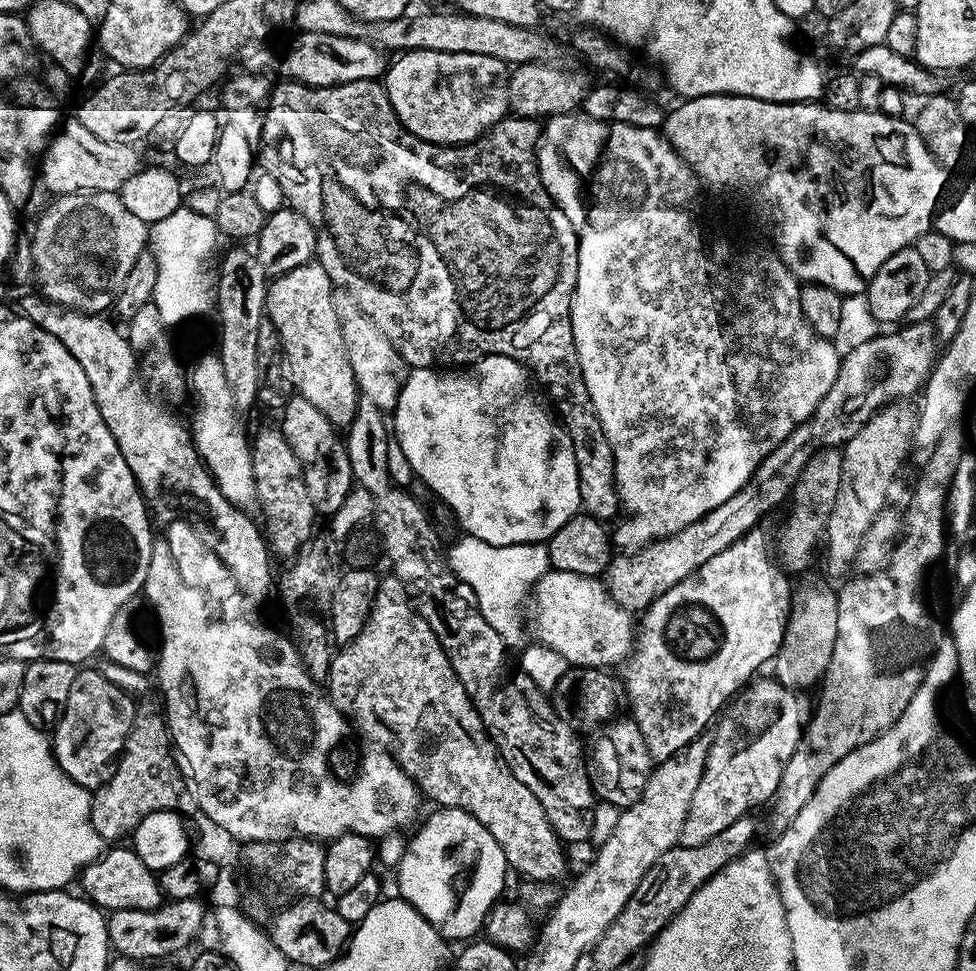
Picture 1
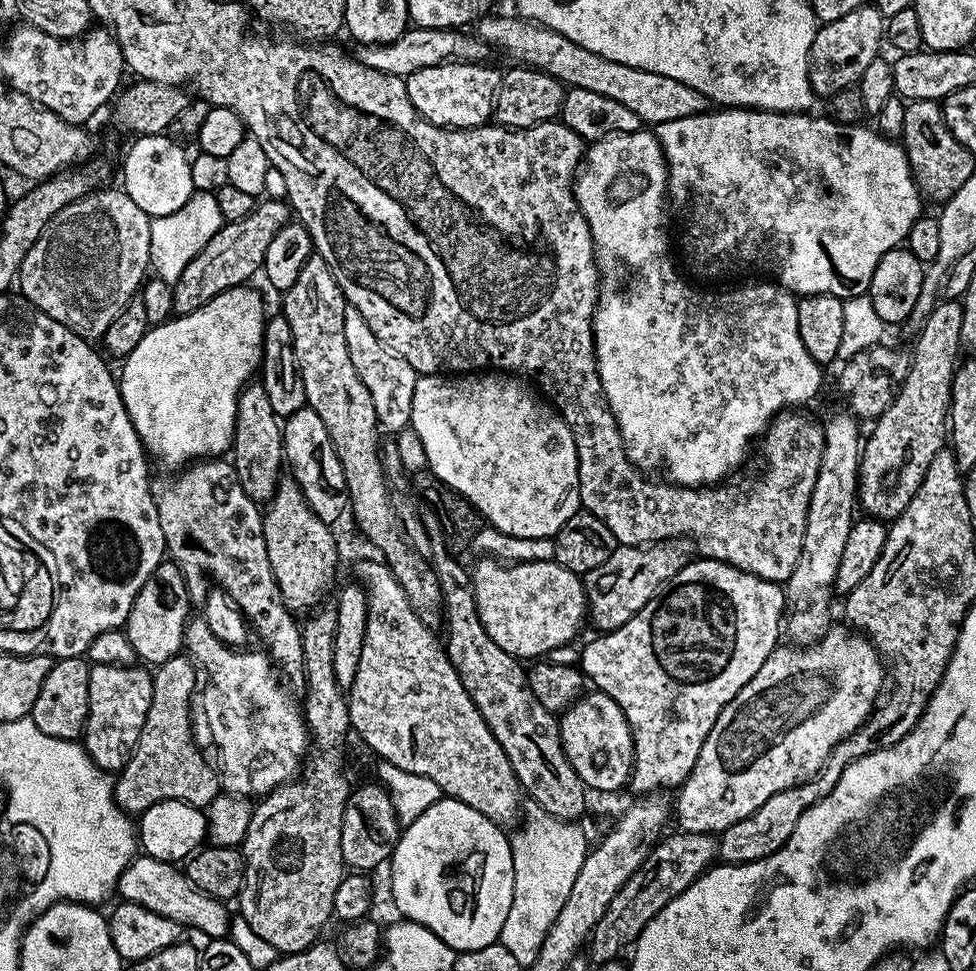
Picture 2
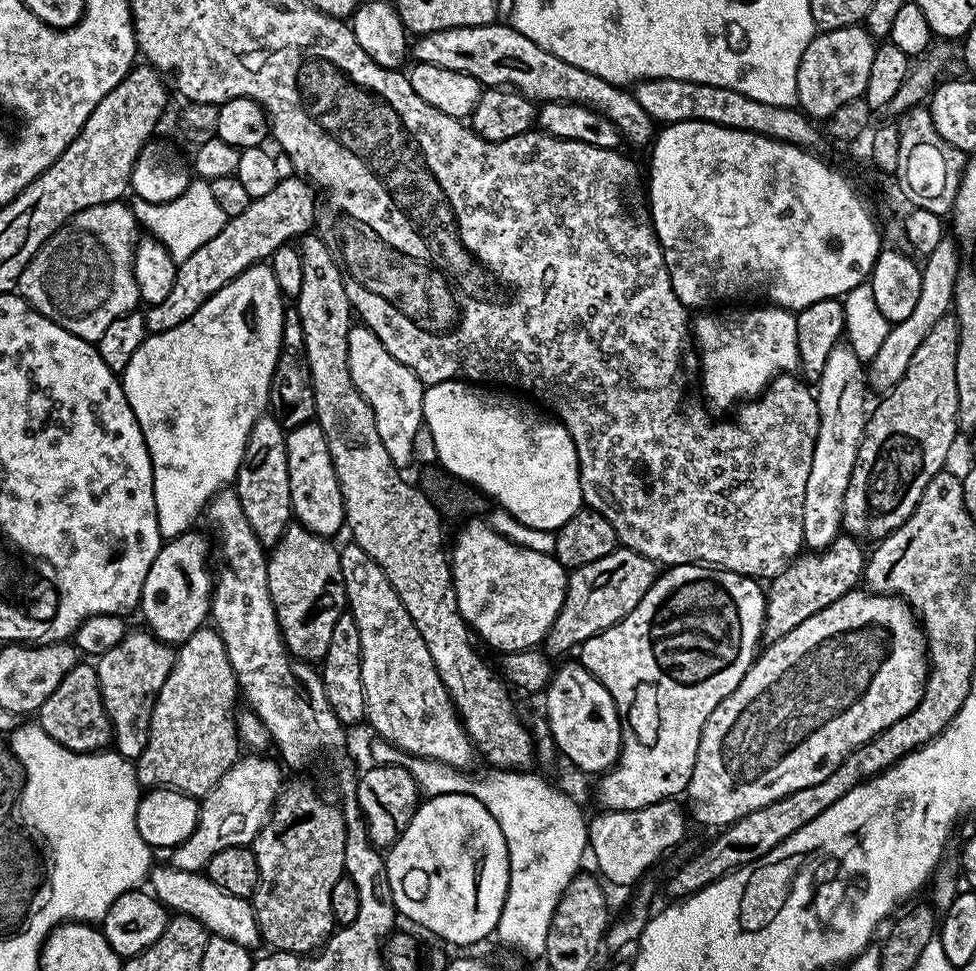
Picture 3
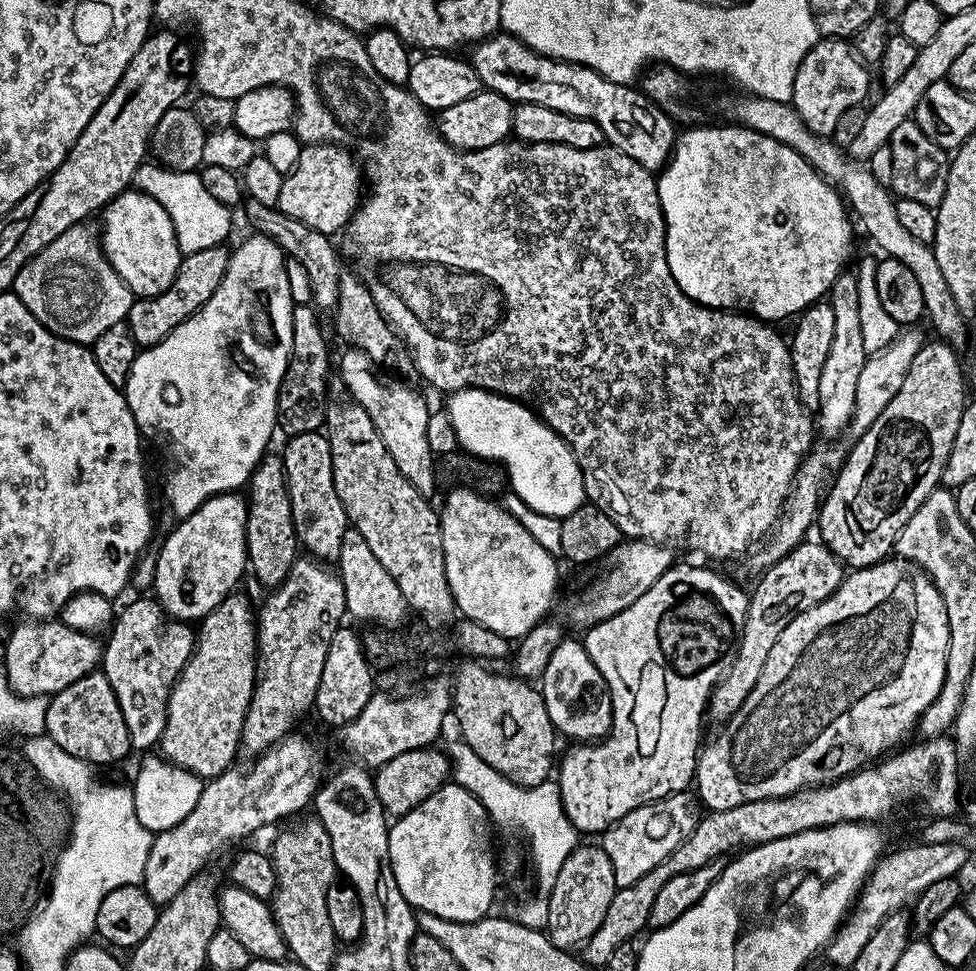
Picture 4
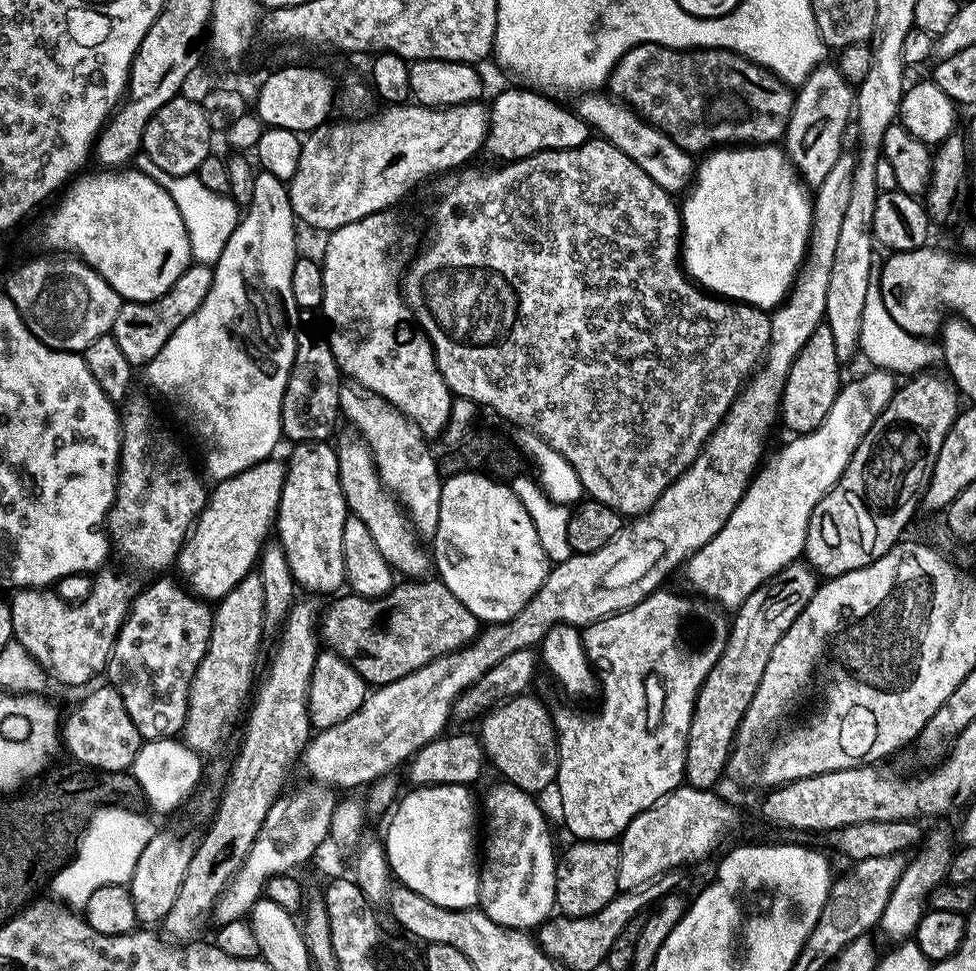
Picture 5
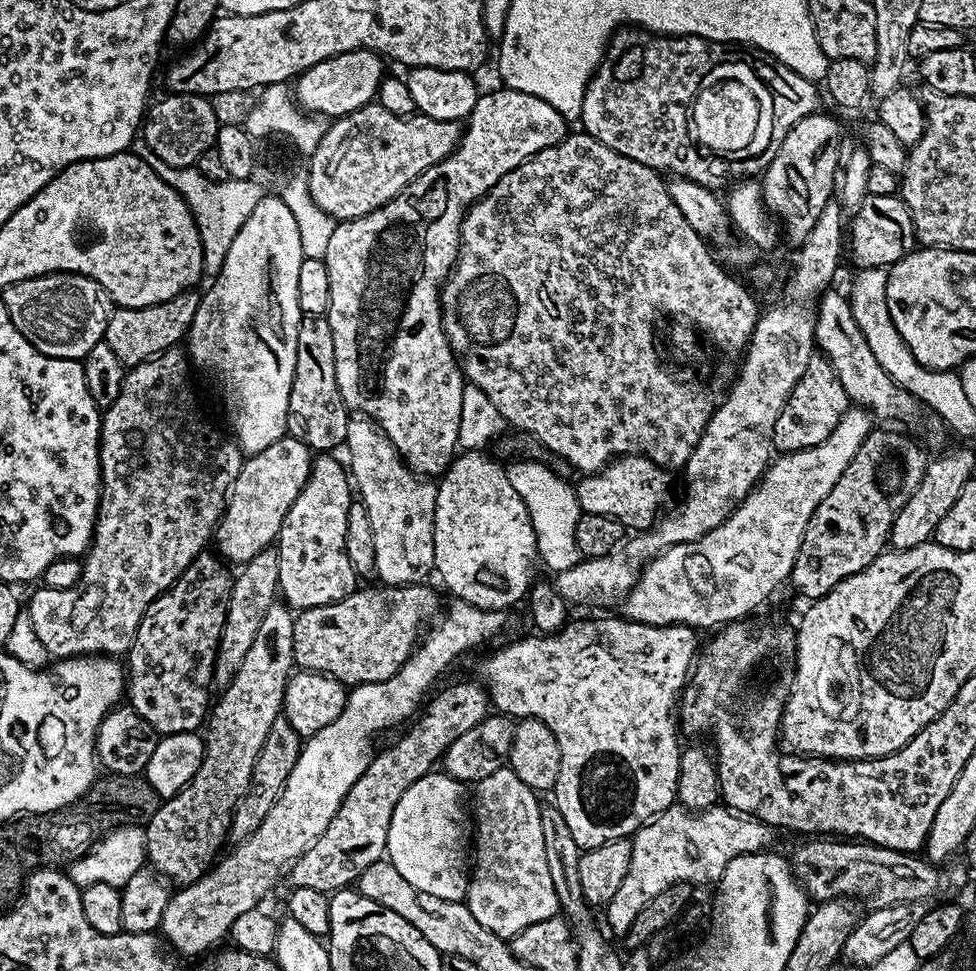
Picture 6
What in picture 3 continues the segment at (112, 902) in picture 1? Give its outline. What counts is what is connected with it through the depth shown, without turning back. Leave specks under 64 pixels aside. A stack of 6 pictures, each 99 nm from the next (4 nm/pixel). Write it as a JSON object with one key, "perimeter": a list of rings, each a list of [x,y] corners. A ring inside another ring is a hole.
{"perimeter":[[[156,866],[150,873],[150,891],[165,908],[173,913],[195,916],[197,920],[201,920],[211,935],[230,938],[238,942],[238,946],[249,950],[261,947],[260,927],[251,903],[243,896],[235,896],[214,886],[214,882],[210,882],[207,875],[200,872],[187,872],[171,866],[165,868]]]}

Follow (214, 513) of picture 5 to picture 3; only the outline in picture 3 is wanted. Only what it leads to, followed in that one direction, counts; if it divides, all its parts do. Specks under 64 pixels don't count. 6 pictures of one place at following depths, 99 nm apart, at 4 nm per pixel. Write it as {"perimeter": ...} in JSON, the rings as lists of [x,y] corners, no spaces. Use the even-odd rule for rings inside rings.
{"perimeter":[[[189,530],[174,539],[161,543],[154,562],[150,562],[150,570],[142,582],[142,594],[138,605],[138,612],[144,615],[147,631],[163,640],[165,644],[179,646],[184,643],[190,634],[194,634],[202,627],[210,616],[212,607],[212,589],[214,587],[214,576],[211,571],[204,569],[204,563],[210,560],[210,540],[197,530]]]}

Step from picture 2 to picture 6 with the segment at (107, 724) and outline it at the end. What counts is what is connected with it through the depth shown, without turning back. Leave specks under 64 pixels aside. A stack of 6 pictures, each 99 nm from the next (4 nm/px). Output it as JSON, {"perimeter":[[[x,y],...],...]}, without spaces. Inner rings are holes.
{"perimeter":[[[205,550],[190,562],[188,569],[178,577],[146,610],[134,642],[126,653],[126,700],[133,710],[160,736],[179,732],[196,732],[205,723],[210,711],[207,684],[213,683],[212,671],[216,665],[216,651],[220,645],[222,626],[226,622],[228,599],[234,579],[228,573],[229,565],[219,555],[211,556]]]}

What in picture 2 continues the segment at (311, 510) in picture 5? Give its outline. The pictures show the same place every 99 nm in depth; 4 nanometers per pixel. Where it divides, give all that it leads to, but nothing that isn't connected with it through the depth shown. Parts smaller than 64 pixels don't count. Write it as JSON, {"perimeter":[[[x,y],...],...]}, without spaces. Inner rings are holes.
{"perimeter":[[[310,407],[299,408],[283,421],[284,455],[290,474],[298,482],[304,500],[322,518],[322,522],[335,525],[349,511],[348,487],[346,474],[342,474],[342,462],[338,462],[338,454],[330,442],[330,434],[326,434],[326,425],[318,414]]]}

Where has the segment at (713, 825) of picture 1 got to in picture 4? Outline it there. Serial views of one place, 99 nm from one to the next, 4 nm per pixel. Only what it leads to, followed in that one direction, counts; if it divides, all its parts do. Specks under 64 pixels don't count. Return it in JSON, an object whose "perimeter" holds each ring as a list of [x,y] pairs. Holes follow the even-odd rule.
{"perimeter":[[[885,558],[869,568],[858,568],[849,571],[843,582],[830,598],[826,598],[818,606],[798,614],[778,634],[778,642],[774,642],[774,650],[770,650],[770,658],[766,658],[766,666],[762,666],[762,675],[754,690],[746,694],[746,702],[738,706],[736,713],[723,721],[720,733],[712,741],[705,743],[698,753],[696,774],[694,777],[694,792],[699,803],[709,812],[730,810],[734,806],[742,806],[755,800],[773,800],[779,796],[789,796],[809,786],[823,786],[831,781],[839,780],[841,776],[851,776],[853,772],[875,761],[889,750],[895,749],[900,739],[908,731],[917,727],[920,715],[938,698],[946,678],[946,658],[948,657],[948,619],[946,606],[942,602],[942,594],[937,590],[936,583],[931,580],[923,568],[910,560]]]}

